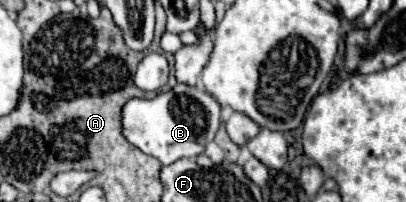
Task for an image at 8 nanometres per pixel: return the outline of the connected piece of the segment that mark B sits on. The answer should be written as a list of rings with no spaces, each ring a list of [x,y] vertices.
[[[179,83],[171,91],[159,93],[153,99],[129,99],[121,109],[121,131],[131,145],[157,157],[161,165],[169,165],[181,157],[195,159],[201,155],[221,125],[219,115],[221,107],[213,97],[209,97],[209,93]]]

